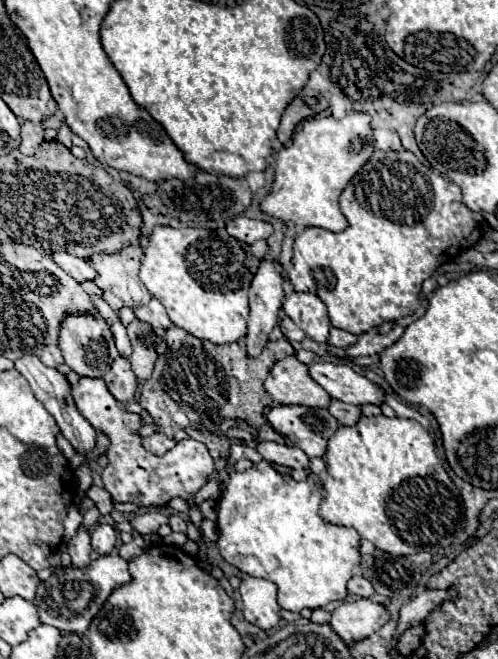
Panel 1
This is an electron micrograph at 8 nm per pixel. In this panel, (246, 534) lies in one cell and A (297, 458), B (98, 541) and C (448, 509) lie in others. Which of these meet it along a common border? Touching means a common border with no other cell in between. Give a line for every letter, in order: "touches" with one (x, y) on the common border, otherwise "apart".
A: touches (267, 461)
B: apart
C: touches (333, 523)

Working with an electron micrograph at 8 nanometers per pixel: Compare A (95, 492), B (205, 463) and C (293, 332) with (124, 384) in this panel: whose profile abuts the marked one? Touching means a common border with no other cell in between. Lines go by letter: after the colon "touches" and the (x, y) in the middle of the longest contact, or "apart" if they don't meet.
A: apart
B: touches (111, 393)
C: apart

